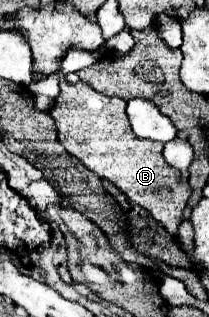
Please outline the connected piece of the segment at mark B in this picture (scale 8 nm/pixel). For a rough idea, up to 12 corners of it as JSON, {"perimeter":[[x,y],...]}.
{"perimeter":[[69,84],[49,114],[63,148],[175,236],[191,188],[125,100]]}

